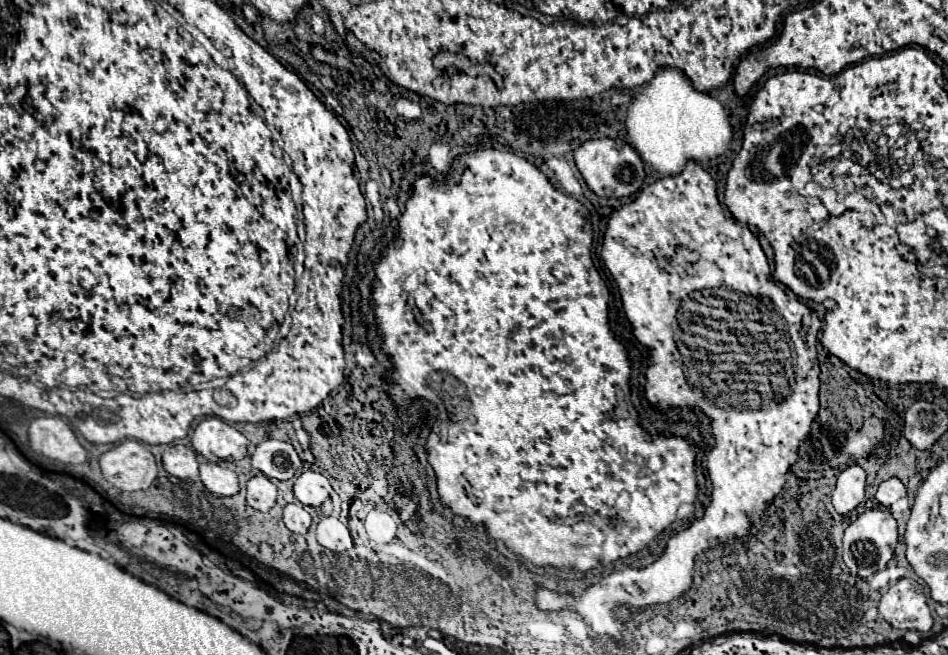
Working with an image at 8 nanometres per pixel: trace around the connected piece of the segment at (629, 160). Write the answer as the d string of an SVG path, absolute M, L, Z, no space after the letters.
M611 138L587 140L573 152L573 160L575 160L575 166L581 172L583 180L587 182L589 190L593 190L601 198L631 196L641 188L643 178L645 178L643 162L641 162L639 154L623 140L611 140Z

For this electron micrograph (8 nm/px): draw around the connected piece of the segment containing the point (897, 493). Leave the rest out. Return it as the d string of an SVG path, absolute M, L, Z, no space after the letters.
M889 478L889 480L881 482L875 498L877 498L879 504L883 504L885 508L889 508L893 502L897 502L899 498L903 498L905 494L907 494L907 490L905 490L905 486L901 484L901 480Z

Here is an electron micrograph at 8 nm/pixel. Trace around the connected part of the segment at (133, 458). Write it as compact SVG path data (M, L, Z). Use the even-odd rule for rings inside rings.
M125 440L99 458L103 476L119 490L147 490L157 478L153 454L137 440Z

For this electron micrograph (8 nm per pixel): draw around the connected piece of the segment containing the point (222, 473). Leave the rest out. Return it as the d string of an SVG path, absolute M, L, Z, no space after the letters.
M203 462L199 470L201 470L201 482L215 496L233 496L239 492L237 474L233 470L215 462Z

